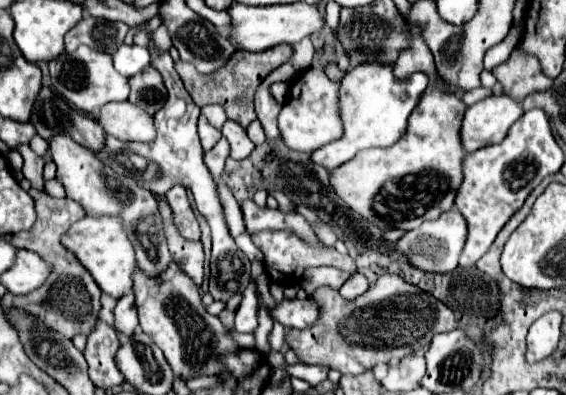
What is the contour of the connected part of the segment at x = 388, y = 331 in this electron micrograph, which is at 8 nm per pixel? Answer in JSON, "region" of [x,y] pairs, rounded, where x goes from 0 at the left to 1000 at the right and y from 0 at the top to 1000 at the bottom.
{"region":[[[675,696],[664,722],[657,722],[643,747],[629,752],[625,762],[611,762],[597,737],[583,727],[569,727],[558,737],[558,757],[565,772],[562,813],[541,833],[509,833],[505,868],[512,884],[527,894],[527,904],[544,924],[576,924],[601,944],[636,949],[657,934],[664,919],[686,919],[689,909],[707,909],[746,878],[756,878],[770,843],[788,843],[806,833],[802,792],[760,742],[717,716],[707,696]]]}

